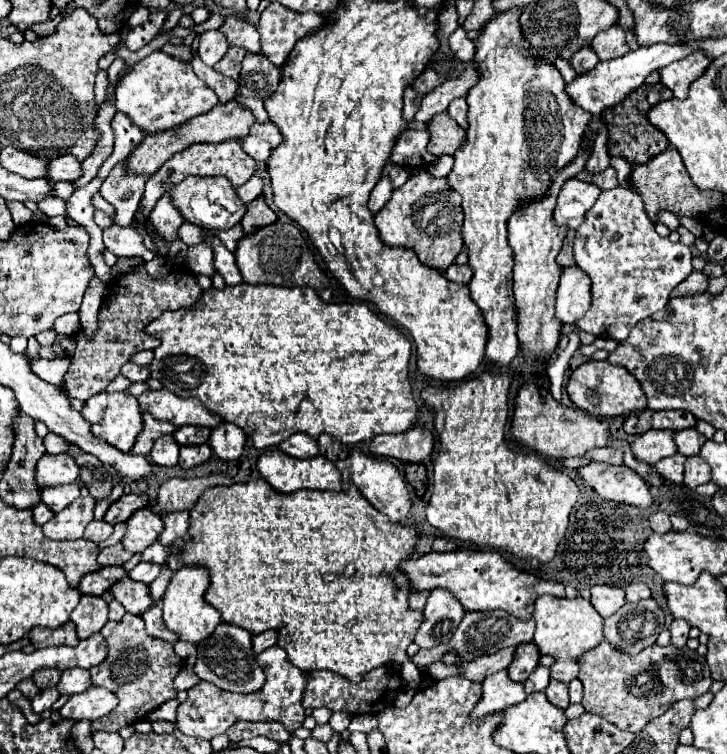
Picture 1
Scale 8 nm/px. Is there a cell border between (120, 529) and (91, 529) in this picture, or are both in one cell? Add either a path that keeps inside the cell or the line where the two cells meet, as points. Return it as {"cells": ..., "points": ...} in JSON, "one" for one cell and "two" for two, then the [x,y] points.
{"cells":"two","points":[[98,545],[99,543],[102,543],[104,540],[107,540],[113,534],[113,525]]}

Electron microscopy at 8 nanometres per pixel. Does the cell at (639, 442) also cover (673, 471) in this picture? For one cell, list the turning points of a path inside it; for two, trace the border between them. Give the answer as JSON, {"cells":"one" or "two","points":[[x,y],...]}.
{"cells":"two","points":[[654,466],[660,460],[673,456],[674,454],[676,454],[677,451]]}

